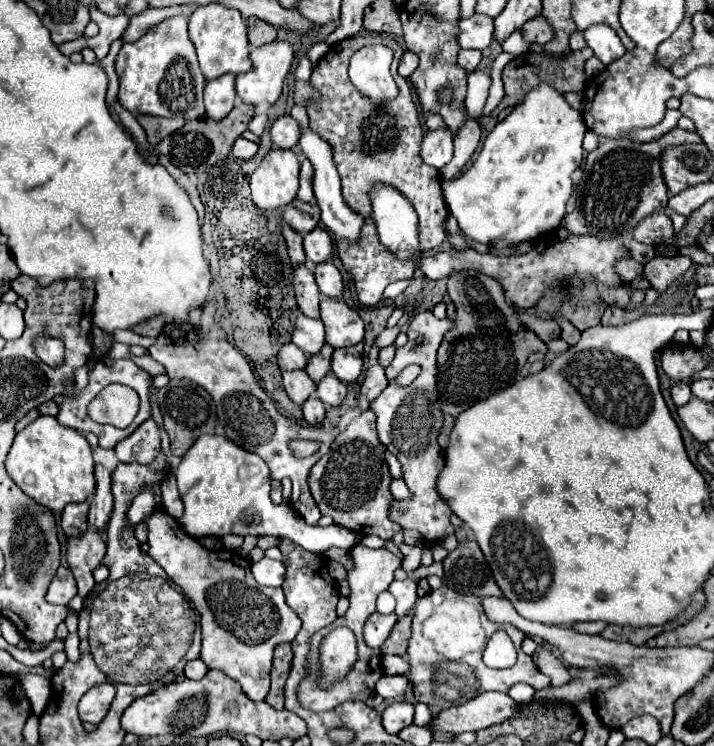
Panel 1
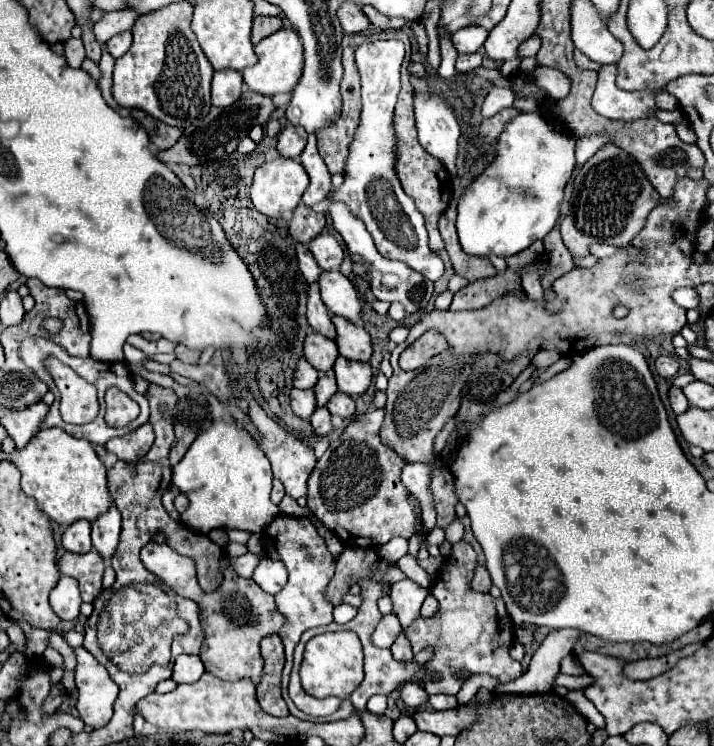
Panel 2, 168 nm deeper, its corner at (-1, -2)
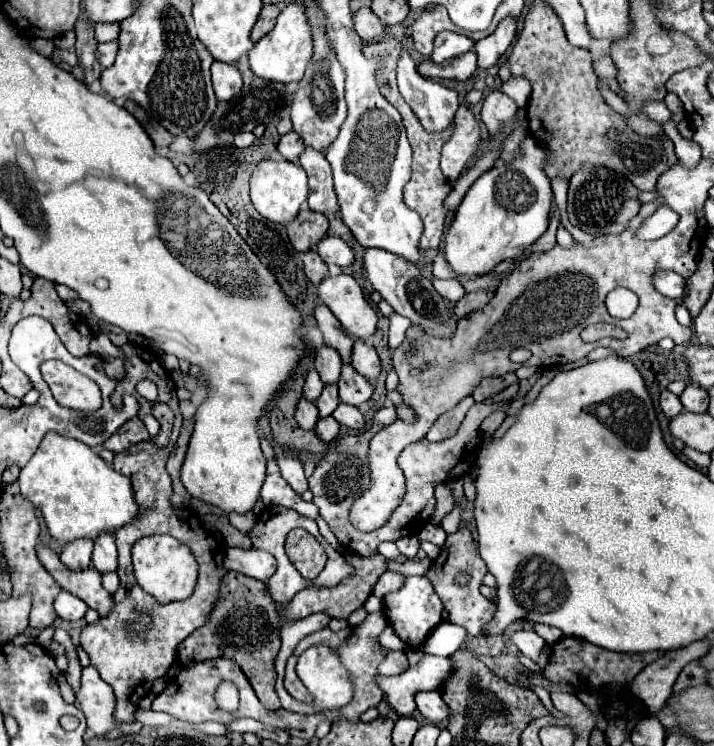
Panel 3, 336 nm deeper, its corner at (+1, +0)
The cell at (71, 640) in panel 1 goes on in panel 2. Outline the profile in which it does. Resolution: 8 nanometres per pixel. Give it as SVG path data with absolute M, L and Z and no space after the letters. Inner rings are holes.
M83 647L75 649L77 653L77 669L75 681L79 689L77 709L85 725L99 729L109 723L113 715L113 703L117 699L119 687L109 677L107 669L97 663L97 659Z

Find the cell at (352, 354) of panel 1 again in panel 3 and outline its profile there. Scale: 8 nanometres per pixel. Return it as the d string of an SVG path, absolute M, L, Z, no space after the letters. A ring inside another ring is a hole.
M343 365L337 385L339 385L341 401L355 405L355 407L369 401L369 397L373 395L373 385L365 377L359 377L353 365Z

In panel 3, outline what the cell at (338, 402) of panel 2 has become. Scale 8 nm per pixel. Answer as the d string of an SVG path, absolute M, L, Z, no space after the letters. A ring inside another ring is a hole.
M339 403L339 409L335 409L333 417L335 417L341 425L347 425L347 427L357 429L357 431L361 431L363 425L365 425L365 419L363 419L363 415L359 413L359 409L353 407L353 405L347 405L347 403Z

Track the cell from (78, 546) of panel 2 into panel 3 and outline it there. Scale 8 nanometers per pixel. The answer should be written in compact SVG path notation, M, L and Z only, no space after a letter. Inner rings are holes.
M79 539L79 541L71 541L71 545L65 545L61 551L61 561L73 569L85 569L91 563L91 551L93 551L93 541L91 539Z

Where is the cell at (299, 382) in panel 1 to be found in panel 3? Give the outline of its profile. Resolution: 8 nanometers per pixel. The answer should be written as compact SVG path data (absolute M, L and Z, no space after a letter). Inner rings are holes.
M299 399L297 411L295 411L295 419L297 419L299 425L303 425L303 429L313 429L317 419L319 419L319 411L311 401Z

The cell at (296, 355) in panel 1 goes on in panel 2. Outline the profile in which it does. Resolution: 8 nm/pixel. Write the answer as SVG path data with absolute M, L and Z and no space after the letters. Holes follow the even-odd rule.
M301 359L301 363L297 363L297 375L295 375L295 387L297 389L313 389L319 381L319 373L317 369L313 369L305 359Z

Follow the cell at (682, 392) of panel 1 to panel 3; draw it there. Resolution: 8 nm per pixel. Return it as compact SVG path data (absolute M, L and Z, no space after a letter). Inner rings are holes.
M667 389L661 393L661 399L659 399L659 405L661 405L661 409L663 409L663 413L669 417L669 419L673 419L675 415L679 415L681 411L683 411L683 405L681 405L681 401L679 401L679 397L675 395L675 393L669 393Z

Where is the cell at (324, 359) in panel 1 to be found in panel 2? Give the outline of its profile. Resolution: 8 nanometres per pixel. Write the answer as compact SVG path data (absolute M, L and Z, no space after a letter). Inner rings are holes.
M327 371L325 375L321 375L321 377L319 377L319 383L317 383L317 387L315 387L313 391L315 391L315 395L317 395L317 407L327 405L327 401L337 393L335 373L333 373L333 371Z

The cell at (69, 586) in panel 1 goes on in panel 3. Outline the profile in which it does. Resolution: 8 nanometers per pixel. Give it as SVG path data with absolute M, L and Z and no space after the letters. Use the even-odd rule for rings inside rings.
M61 591L57 597L55 597L55 611L61 619L67 619L67 621L79 621L85 611L89 609L83 601L79 601L73 593L65 593Z

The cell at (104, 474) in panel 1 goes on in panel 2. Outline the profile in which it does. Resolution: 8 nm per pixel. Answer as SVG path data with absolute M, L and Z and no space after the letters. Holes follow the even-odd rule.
M111 507L101 519L93 521L93 549L103 557L111 559L119 545L119 533L121 533L121 515L117 507Z

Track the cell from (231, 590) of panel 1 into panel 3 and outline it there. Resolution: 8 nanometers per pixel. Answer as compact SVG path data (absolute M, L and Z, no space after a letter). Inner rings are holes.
M151 535L143 537L133 545L133 567L137 583L151 593L157 601L169 603L191 597L191 591L197 583L197 561L191 551L169 535Z

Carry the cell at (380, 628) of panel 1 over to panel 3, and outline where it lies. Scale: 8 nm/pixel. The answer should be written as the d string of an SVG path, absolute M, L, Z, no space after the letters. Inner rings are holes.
M385 627L385 631L379 635L379 643L385 649L407 649L407 645L403 645L403 641L399 641L399 635L391 627Z

